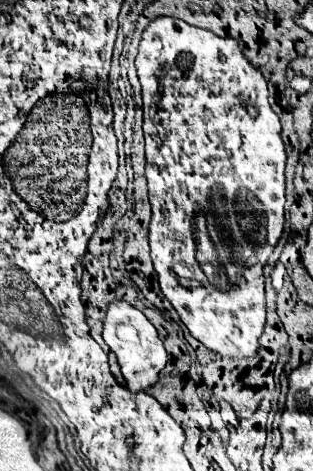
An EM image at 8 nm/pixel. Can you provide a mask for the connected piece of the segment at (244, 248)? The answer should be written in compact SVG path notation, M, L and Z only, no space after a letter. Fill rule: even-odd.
M157 17L157 19L153 19L151 23L149 23L149 27L145 29L145 33L143 33L143 39L141 39L141 43L139 43L139 51L137 51L137 57L135 57L135 69L137 69L137 77L139 77L139 83L141 83L141 91L143 91L143 115L145 115L145 123L143 123L143 131L145 131L145 153L147 153L147 165L145 165L145 175L147 175L147 183L149 183L149 203L151 203L151 209L153 209L153 217L151 217L151 223L149 223L149 245L151 245L151 259L153 259L153 265L155 265L155 271L157 271L157 275L159 275L159 283L161 283L161 291L163 291L163 295L171 301L171 305L175 307L175 311L179 313L179 317L181 317L181 321L183 321L183 325L189 329L189 333L195 337L195 339L199 339L207 349L211 349L211 351L215 351L215 353L221 353L221 355L227 355L227 357L255 357L257 355L257 351L259 351L259 337L261 337L261 333L263 333L263 327L265 327L265 277L263 277L263 269L265 269L265 265L267 265L267 259L269 259L269 255L273 253L273 249L275 249L275 245L277 245L277 241L279 241L279 237L281 237L281 233L283 233L283 225L285 225L285 175L283 175L283 171L285 171L285 161L287 161L287 151L285 151L285 143L283 143L283 139L281 139L281 121L279 121L279 117L277 117L277 113L271 109L271 105L269 105L269 101L267 101L267 81L265 81L265 77L263 77L263 73L257 69L257 67L253 67L249 61L247 61L247 57L243 55L243 47L239 45L239 41L237 39L233 39L233 37L217 37L215 33L211 33L211 31L207 31L207 29L201 29L201 27L193 27L193 25L189 25L189 23L185 23L185 21L181 21L181 19L175 19L175 17ZM203 203L207 203L207 221L219 221L217 219L217 215L215 215L215 211L211 211L211 209L215 209L215 205L219 205L219 209L221 209L221 205L223 205L223 221L225 221L225 231L229 233L229 235L233 235L233 239L235 241L241 241L243 245L241 245L241 255L237 255L237 257L229 257L227 255L227 241L229 241L229 235L225 235L225 247L215 247L217 249L217 253L219 255L223 255L225 257L225 271L221 271L221 267L219 267L219 261L217 261L217 265L213 263L215 259L211 259L211 257L203 257L203 263L207 261L207 263L211 263L211 267L201 267L199 265L199 261L195 259L195 251L197 251L197 243L195 243L195 231L193 231L193 219L195 219L195 211L197 211L197 207L195 205L203 205ZM241 219L245 221L249 221L251 219L251 229L249 231L243 231L241 229Z

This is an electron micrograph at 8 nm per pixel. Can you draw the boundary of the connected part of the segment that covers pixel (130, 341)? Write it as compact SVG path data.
M111 301L103 321L103 339L117 355L129 391L133 393L145 391L147 387L153 387L159 381L159 373L167 365L169 355L163 347L163 341L157 335L157 329L149 323L149 319L139 309L135 309L127 301Z

